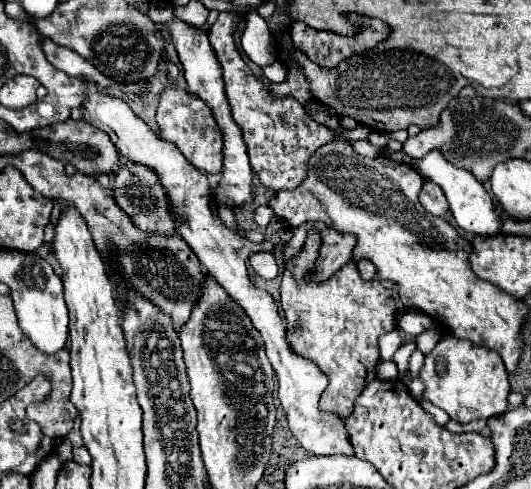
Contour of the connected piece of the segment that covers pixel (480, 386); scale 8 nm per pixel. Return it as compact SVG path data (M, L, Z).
M451 334L443 336L433 352L425 356L419 378L425 384L423 398L445 410L451 420L459 424L467 424L477 418L489 420L507 412L507 396L511 386L501 356L489 348L475 346L469 340L455 338Z

